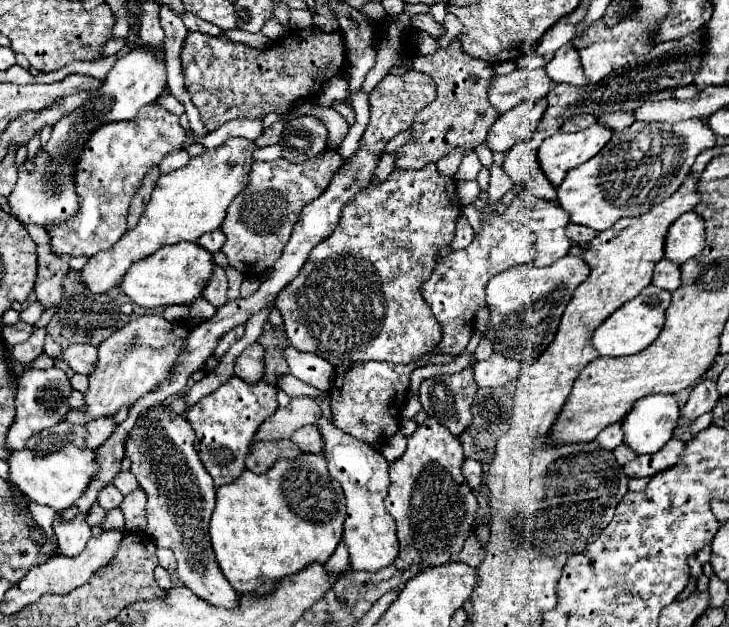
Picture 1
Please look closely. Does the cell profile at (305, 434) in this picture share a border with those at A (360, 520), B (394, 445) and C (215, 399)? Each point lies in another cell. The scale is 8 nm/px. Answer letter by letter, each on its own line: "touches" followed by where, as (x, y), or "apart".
A: touches (322, 437)
B: apart
C: apart

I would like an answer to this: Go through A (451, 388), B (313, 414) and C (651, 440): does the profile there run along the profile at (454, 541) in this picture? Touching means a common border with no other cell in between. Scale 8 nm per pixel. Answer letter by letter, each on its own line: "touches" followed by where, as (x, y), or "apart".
A: touches (443, 426)
B: apart
C: apart

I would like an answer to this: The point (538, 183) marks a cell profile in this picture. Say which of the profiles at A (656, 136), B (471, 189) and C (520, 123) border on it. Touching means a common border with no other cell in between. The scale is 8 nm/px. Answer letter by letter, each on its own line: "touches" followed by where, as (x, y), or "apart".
A: touches (556, 194)
B: apart
C: touches (516, 143)

